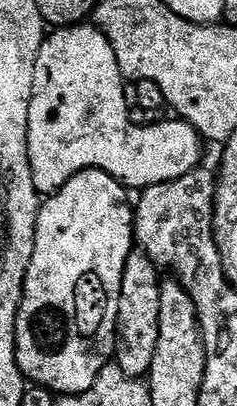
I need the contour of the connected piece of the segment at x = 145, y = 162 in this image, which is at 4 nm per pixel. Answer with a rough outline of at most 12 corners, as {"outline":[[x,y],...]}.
{"outline":[[53,28],[34,63],[37,193],[129,190],[201,164],[189,121],[135,125],[110,39]]}

